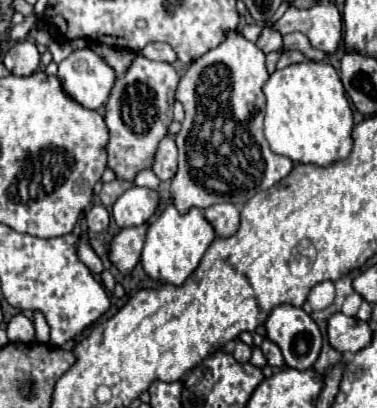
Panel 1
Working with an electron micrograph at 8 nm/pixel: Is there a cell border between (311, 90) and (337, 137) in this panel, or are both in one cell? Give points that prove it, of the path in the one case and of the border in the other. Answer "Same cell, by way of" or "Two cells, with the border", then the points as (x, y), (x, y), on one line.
Same cell, by way of (317, 102), (318, 129), (335, 139)

